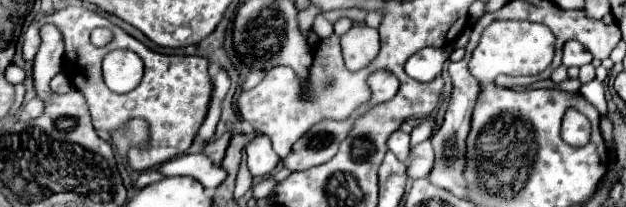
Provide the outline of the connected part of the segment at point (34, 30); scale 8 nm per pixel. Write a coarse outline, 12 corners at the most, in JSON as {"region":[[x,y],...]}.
{"region":[[33,22],[24,32],[22,57],[33,61],[40,43],[40,28]]}

